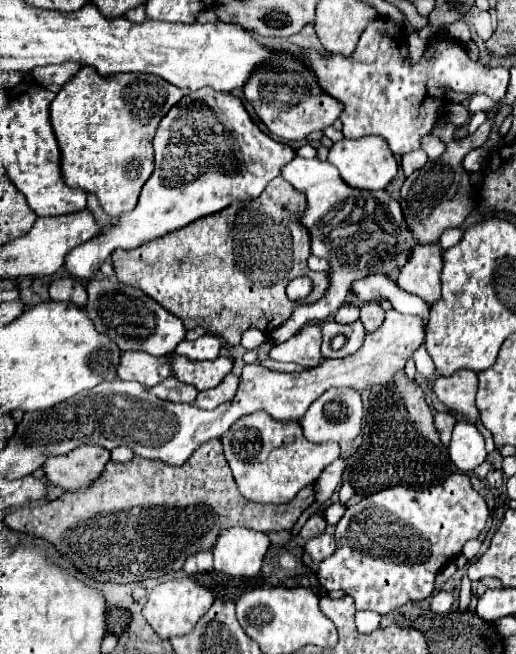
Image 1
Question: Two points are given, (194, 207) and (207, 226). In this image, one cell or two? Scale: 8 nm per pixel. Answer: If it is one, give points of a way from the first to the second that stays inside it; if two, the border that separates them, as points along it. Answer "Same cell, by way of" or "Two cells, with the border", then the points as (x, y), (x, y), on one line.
Two cells, with the border (177, 231), (182, 230), (182, 227), (191, 225), (194, 221), (198, 221), (198, 219), (201, 219), (201, 216), (219, 213), (228, 207)

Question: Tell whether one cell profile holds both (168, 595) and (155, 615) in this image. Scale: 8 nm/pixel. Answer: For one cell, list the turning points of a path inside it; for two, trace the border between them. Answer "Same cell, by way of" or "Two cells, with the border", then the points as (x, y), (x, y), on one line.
Same cell, by way of (164, 605)

